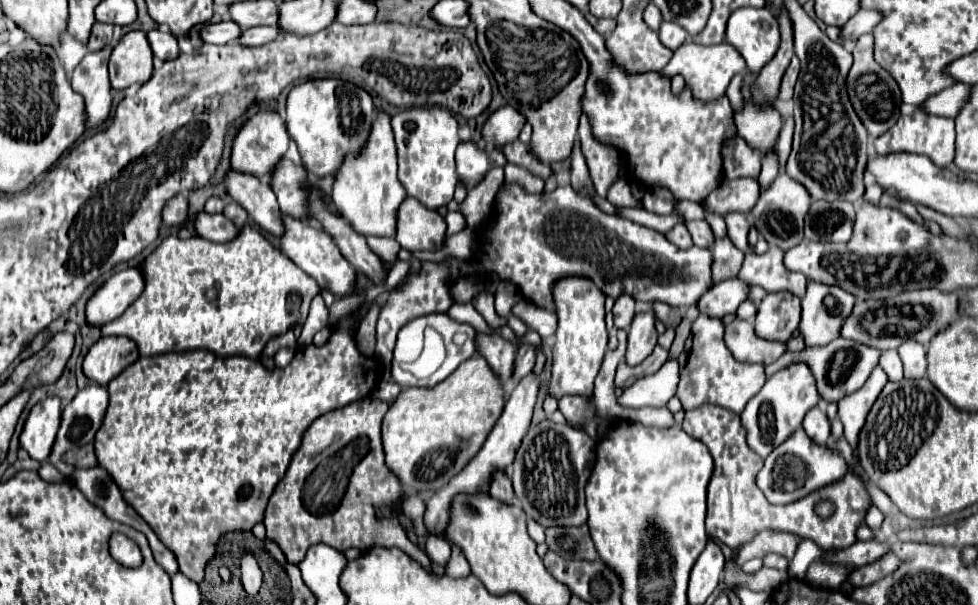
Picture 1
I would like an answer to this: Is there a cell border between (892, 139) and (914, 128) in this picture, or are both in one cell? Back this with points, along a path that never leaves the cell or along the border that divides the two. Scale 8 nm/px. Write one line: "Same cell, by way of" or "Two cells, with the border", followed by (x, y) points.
Same cell, by way of (904, 138)

